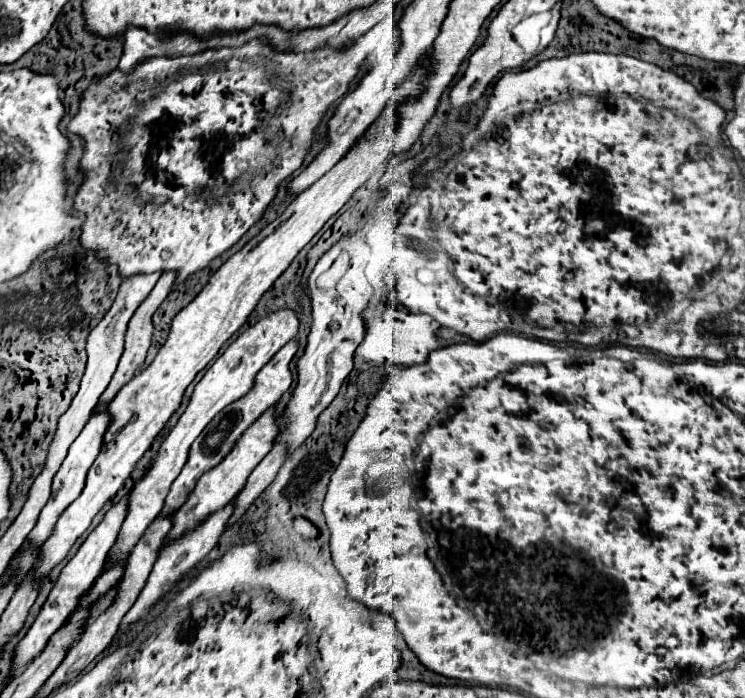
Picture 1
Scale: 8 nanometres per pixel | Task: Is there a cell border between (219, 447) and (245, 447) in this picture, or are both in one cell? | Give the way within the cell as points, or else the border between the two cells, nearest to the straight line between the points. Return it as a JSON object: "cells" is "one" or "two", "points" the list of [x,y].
{"cells":"two","points":[[199,481],[207,471],[223,462],[223,459],[235,447],[235,443],[241,439],[241,435],[265,413]]}

